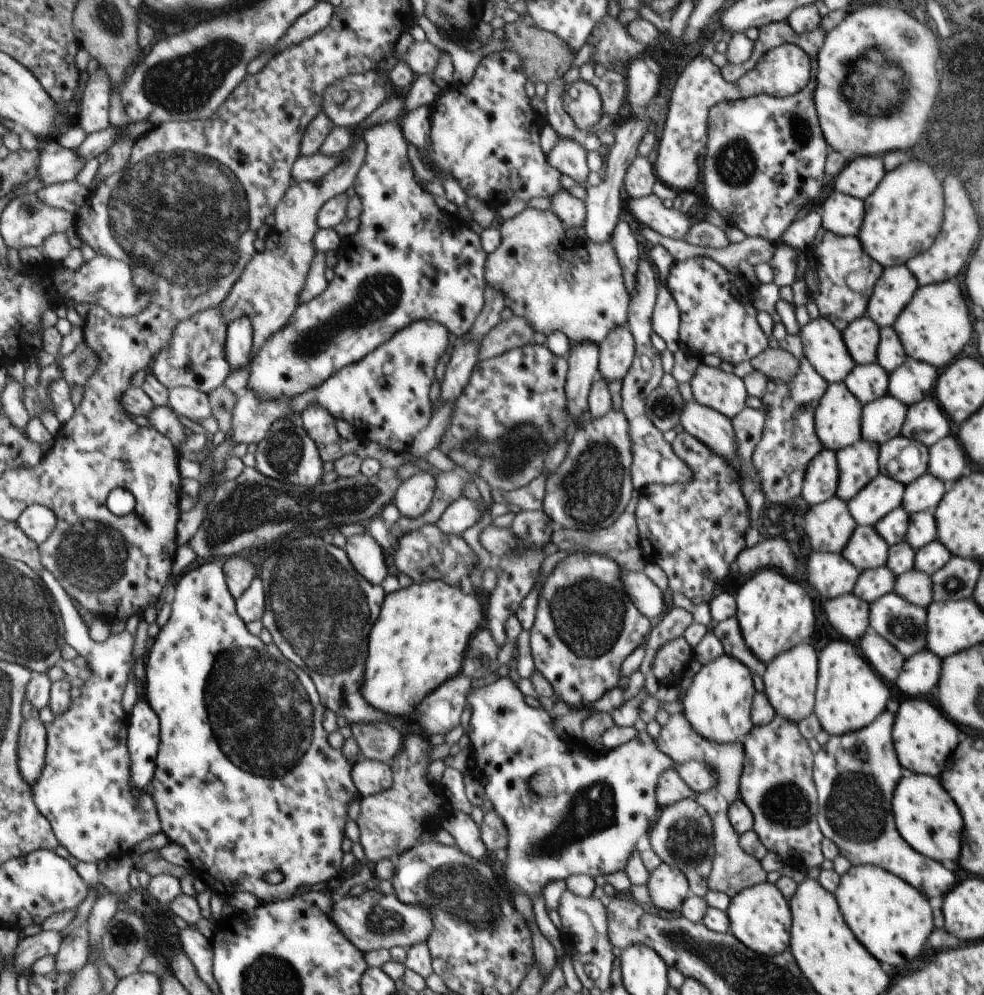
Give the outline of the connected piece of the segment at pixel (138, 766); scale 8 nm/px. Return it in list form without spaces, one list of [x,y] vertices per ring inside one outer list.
[[[147,698],[139,700],[133,706],[133,712],[130,713],[128,733],[128,748],[132,756],[132,788],[146,790],[156,777],[157,758],[160,753],[160,716],[152,705],[149,704]]]

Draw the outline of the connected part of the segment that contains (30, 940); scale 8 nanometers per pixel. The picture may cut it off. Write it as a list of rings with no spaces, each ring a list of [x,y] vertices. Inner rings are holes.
[[[41,931],[34,936],[23,937],[18,943],[14,955],[14,970],[17,975],[23,972],[31,974],[33,963],[43,956],[54,955],[61,951],[64,938],[54,931]]]

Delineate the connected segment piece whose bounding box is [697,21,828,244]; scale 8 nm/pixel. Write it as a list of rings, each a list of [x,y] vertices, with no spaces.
[[[787,21],[772,22],[758,28],[757,38],[753,41],[750,57],[741,64],[720,68],[720,75],[729,83],[740,79],[747,71],[759,63],[763,54],[767,54],[772,47],[779,47],[785,43],[798,46],[807,56],[810,64],[809,78],[802,87],[792,95],[786,97],[772,97],[757,95],[735,99],[722,100],[711,108],[708,115],[708,142],[705,158],[701,161],[701,188],[698,194],[703,202],[715,209],[724,220],[738,228],[746,237],[759,237],[767,242],[779,240],[785,230],[791,226],[799,208],[803,208],[819,194],[823,162],[827,154],[827,144],[823,142],[823,135],[819,132],[818,118],[811,102],[811,94],[815,86],[816,54],[824,43],[826,32],[820,25],[806,33],[797,33]]]

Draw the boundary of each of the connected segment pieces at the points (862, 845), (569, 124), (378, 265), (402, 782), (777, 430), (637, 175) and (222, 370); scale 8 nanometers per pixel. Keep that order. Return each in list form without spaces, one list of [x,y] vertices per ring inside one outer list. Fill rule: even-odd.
[[[881,712],[868,727],[855,732],[855,744],[848,750],[841,748],[839,737],[830,735],[826,743],[813,753],[812,777],[815,778],[817,796],[817,828],[837,847],[839,855],[851,866],[872,865],[885,869],[924,896],[939,902],[943,894],[949,893],[951,886],[955,884],[953,874],[945,870],[941,864],[937,864],[937,861],[922,856],[915,849],[910,848],[895,830],[893,814],[891,814],[891,796],[901,779],[902,767],[899,765],[891,742],[891,726],[893,726],[893,714]]]
[[[559,77],[551,80],[546,85],[547,92],[543,98],[543,101],[545,101],[546,124],[556,133],[558,138],[571,138],[573,140],[577,128],[563,106],[566,83]]]
[[[395,121],[385,122],[383,124],[375,124],[375,126],[369,126],[363,130],[363,142],[366,150],[364,154],[363,164],[359,170],[357,170],[357,180],[355,180],[354,189],[361,202],[361,211],[359,212],[356,221],[359,222],[357,226],[357,232],[354,236],[351,236],[343,248],[339,250],[339,260],[334,267],[334,278],[330,281],[329,287],[325,290],[324,294],[317,297],[315,300],[311,300],[309,303],[302,304],[300,308],[297,308],[296,315],[289,320],[289,324],[285,328],[281,328],[276,335],[272,337],[265,344],[264,348],[259,352],[257,358],[252,358],[249,369],[251,370],[251,378],[249,378],[248,388],[257,392],[259,396],[267,398],[267,400],[277,400],[281,396],[289,396],[289,398],[299,398],[301,395],[312,391],[313,388],[321,387],[321,384],[325,383],[325,380],[331,378],[331,376],[337,375],[345,368],[345,366],[351,366],[356,364],[357,360],[361,360],[363,356],[373,351],[373,348],[380,347],[381,344],[388,343],[390,339],[398,331],[404,330],[409,324],[415,322],[415,320],[433,320],[438,324],[444,326],[449,332],[453,332],[456,338],[461,338],[468,334],[472,330],[473,324],[476,322],[483,304],[483,286],[485,286],[485,280],[483,280],[483,262],[485,261],[485,252],[480,246],[480,236],[475,234],[469,229],[469,226],[464,223],[456,215],[446,214],[443,210],[440,210],[433,202],[433,197],[427,192],[421,192],[421,188],[413,182],[413,172],[411,172],[411,164],[407,160],[407,152],[405,152],[405,140],[401,136],[403,130]]]
[[[413,723],[402,734],[402,744],[393,756],[392,787],[370,796],[360,796],[359,813],[356,819],[359,828],[359,845],[368,861],[377,863],[386,858],[397,860],[404,851],[408,851],[419,842],[427,820],[439,812],[441,795],[425,774],[429,763],[431,745],[420,729]]]
[[[785,335],[776,346],[797,360],[797,372],[791,380],[769,379],[765,393],[759,399],[765,408],[764,424],[759,442],[751,454],[751,464],[760,479],[760,488],[769,505],[799,500],[801,484],[809,462],[823,449],[815,434],[813,410],[828,383],[812,368],[802,352],[799,336]]]
[[[635,155],[628,164],[622,180],[622,192],[625,199],[636,199],[651,194],[656,176],[647,157]]]
[[[222,306],[203,310],[176,326],[173,339],[169,340],[169,347],[156,357],[152,374],[167,389],[183,386],[209,393],[225,384],[227,376],[232,372],[228,360],[227,342],[228,321],[225,320]]]

